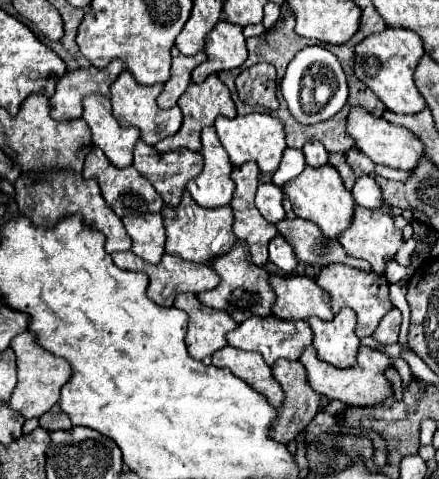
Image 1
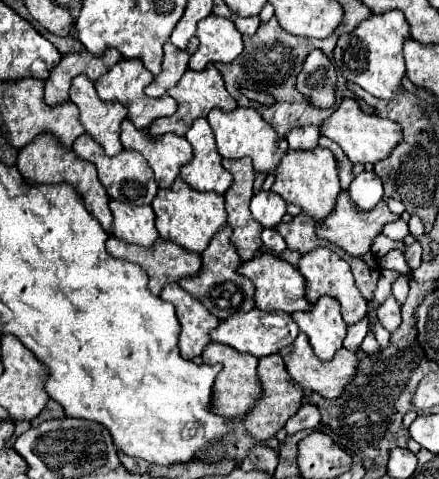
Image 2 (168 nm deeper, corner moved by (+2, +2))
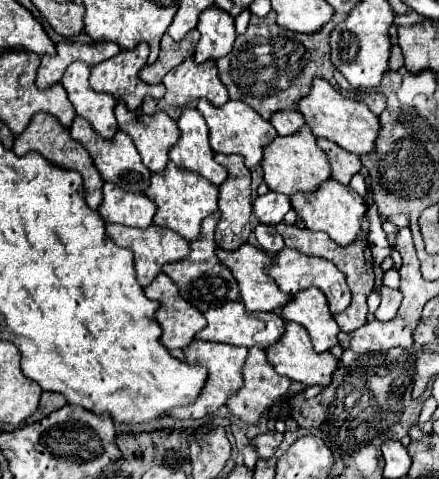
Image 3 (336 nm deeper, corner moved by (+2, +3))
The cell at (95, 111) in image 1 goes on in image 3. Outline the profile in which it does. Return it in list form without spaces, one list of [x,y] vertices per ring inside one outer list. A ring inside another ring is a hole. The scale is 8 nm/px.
[[[73,62],[65,70],[61,84],[79,116],[89,120],[89,124],[103,136],[111,138],[117,132],[117,120],[113,114],[115,98],[103,92],[95,92],[89,86],[89,66],[85,62]]]

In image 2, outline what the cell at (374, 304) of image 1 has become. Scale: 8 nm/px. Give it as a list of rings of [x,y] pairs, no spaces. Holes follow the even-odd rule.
[[[319,247],[319,249],[303,255],[297,269],[307,279],[307,299],[311,299],[311,303],[319,301],[319,297],[323,297],[323,295],[335,297],[341,303],[341,315],[343,315],[347,325],[355,325],[367,315],[367,299],[357,289],[349,263],[345,259],[341,259],[335,251]]]

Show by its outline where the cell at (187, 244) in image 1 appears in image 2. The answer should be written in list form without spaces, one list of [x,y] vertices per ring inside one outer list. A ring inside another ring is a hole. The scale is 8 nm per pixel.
[[[179,177],[175,179],[175,183],[169,191],[161,189],[157,193],[151,207],[155,211],[155,225],[157,225],[159,235],[167,241],[181,245],[187,251],[193,251],[193,253],[203,253],[205,247],[209,245],[209,241],[213,239],[213,235],[219,233],[223,229],[223,225],[227,223],[227,211],[225,211],[223,195],[193,191]]]

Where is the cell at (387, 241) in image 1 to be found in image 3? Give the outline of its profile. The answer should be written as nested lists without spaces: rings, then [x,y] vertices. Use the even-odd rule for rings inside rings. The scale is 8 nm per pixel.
[[[333,178],[323,182],[315,192],[293,194],[289,200],[291,200],[291,208],[303,220],[307,230],[327,232],[331,236],[331,240],[341,246],[347,246],[349,242],[353,242],[357,238],[357,234],[361,232],[361,218],[367,212],[363,198],[351,186],[343,186]]]

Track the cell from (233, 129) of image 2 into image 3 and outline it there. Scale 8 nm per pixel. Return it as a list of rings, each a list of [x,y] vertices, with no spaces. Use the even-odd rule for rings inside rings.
[[[201,98],[197,104],[197,110],[203,114],[203,118],[209,126],[209,144],[211,144],[213,152],[239,154],[245,158],[247,168],[255,168],[261,162],[263,148],[267,146],[267,142],[271,142],[277,136],[271,122],[263,120],[251,106],[245,106],[245,102],[229,100],[225,106],[217,108],[211,102],[207,102],[205,98]]]

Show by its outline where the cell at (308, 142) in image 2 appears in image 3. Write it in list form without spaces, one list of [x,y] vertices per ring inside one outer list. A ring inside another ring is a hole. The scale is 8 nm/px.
[[[277,110],[269,122],[273,124],[273,128],[277,130],[279,136],[293,134],[305,124],[305,120],[301,118],[301,114],[297,110]]]

